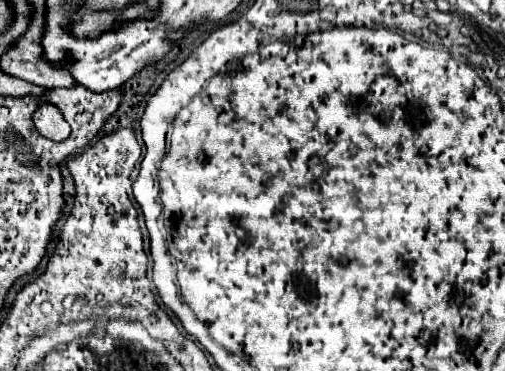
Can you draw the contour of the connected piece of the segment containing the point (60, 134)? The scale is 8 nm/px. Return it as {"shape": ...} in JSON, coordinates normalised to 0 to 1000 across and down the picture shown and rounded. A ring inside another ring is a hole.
{"shape":[[[81,275],[65,307],[65,334],[81,367],[109,383],[131,377],[141,356],[139,337],[125,318],[117,291],[97,275]]]}

